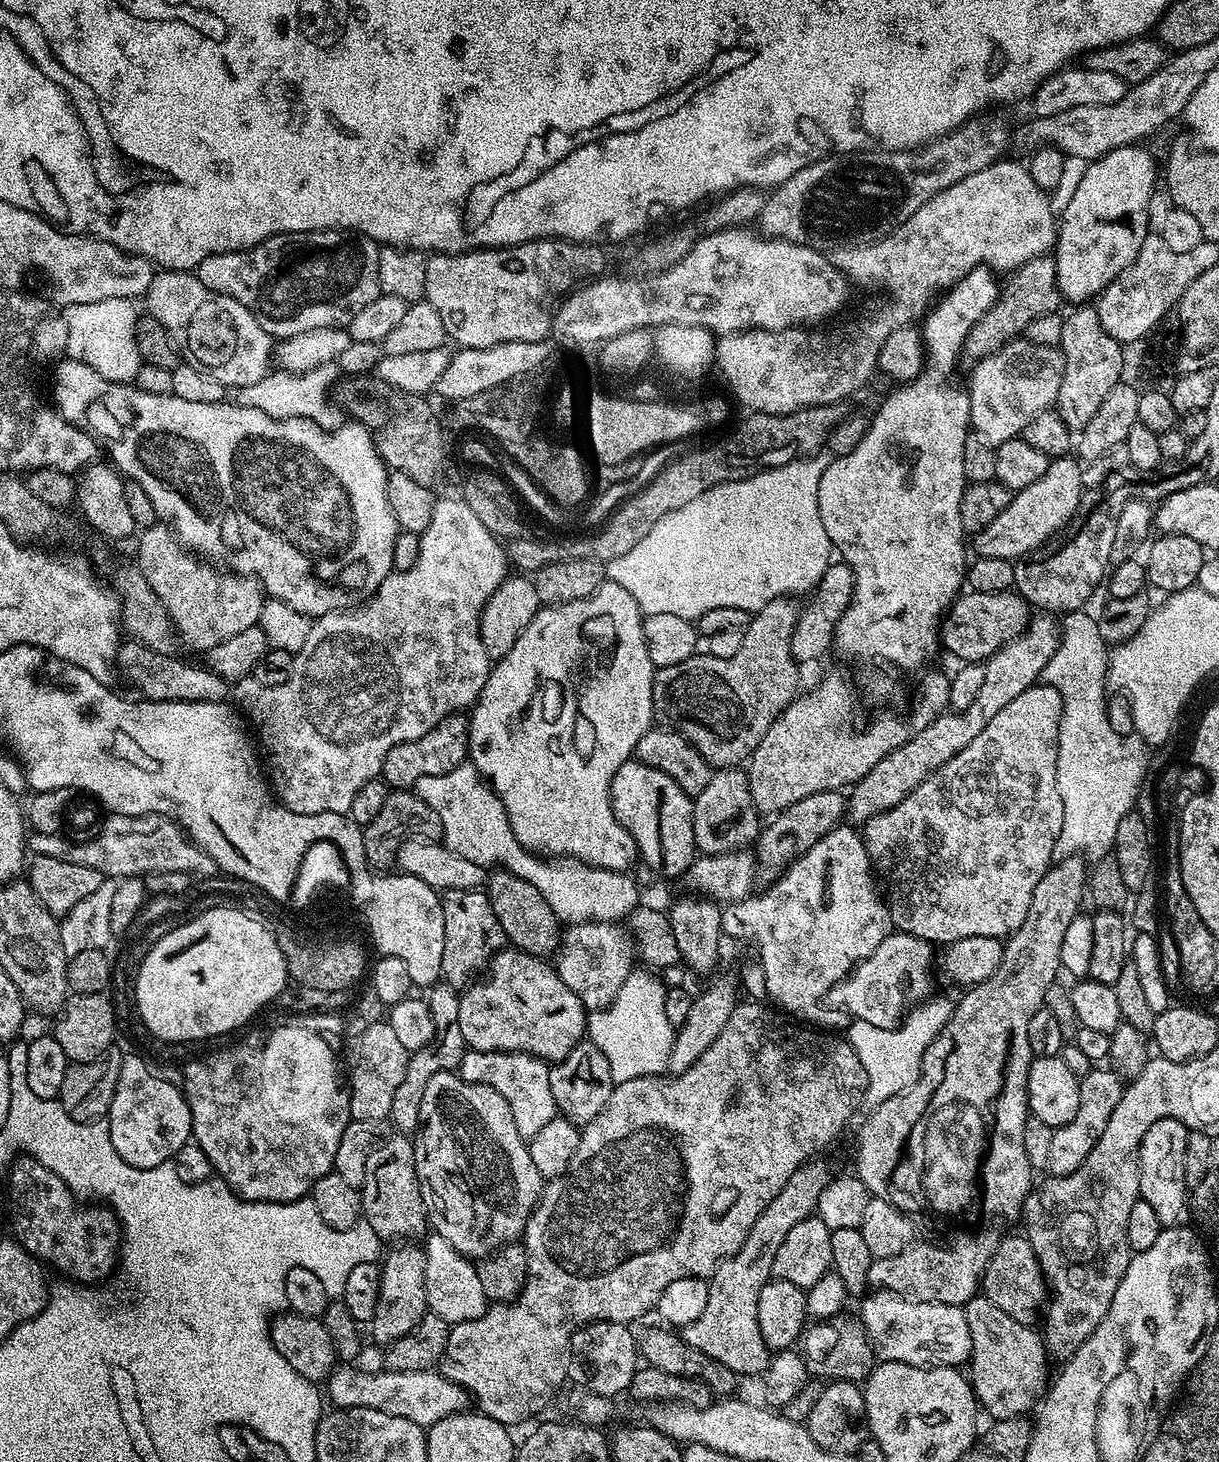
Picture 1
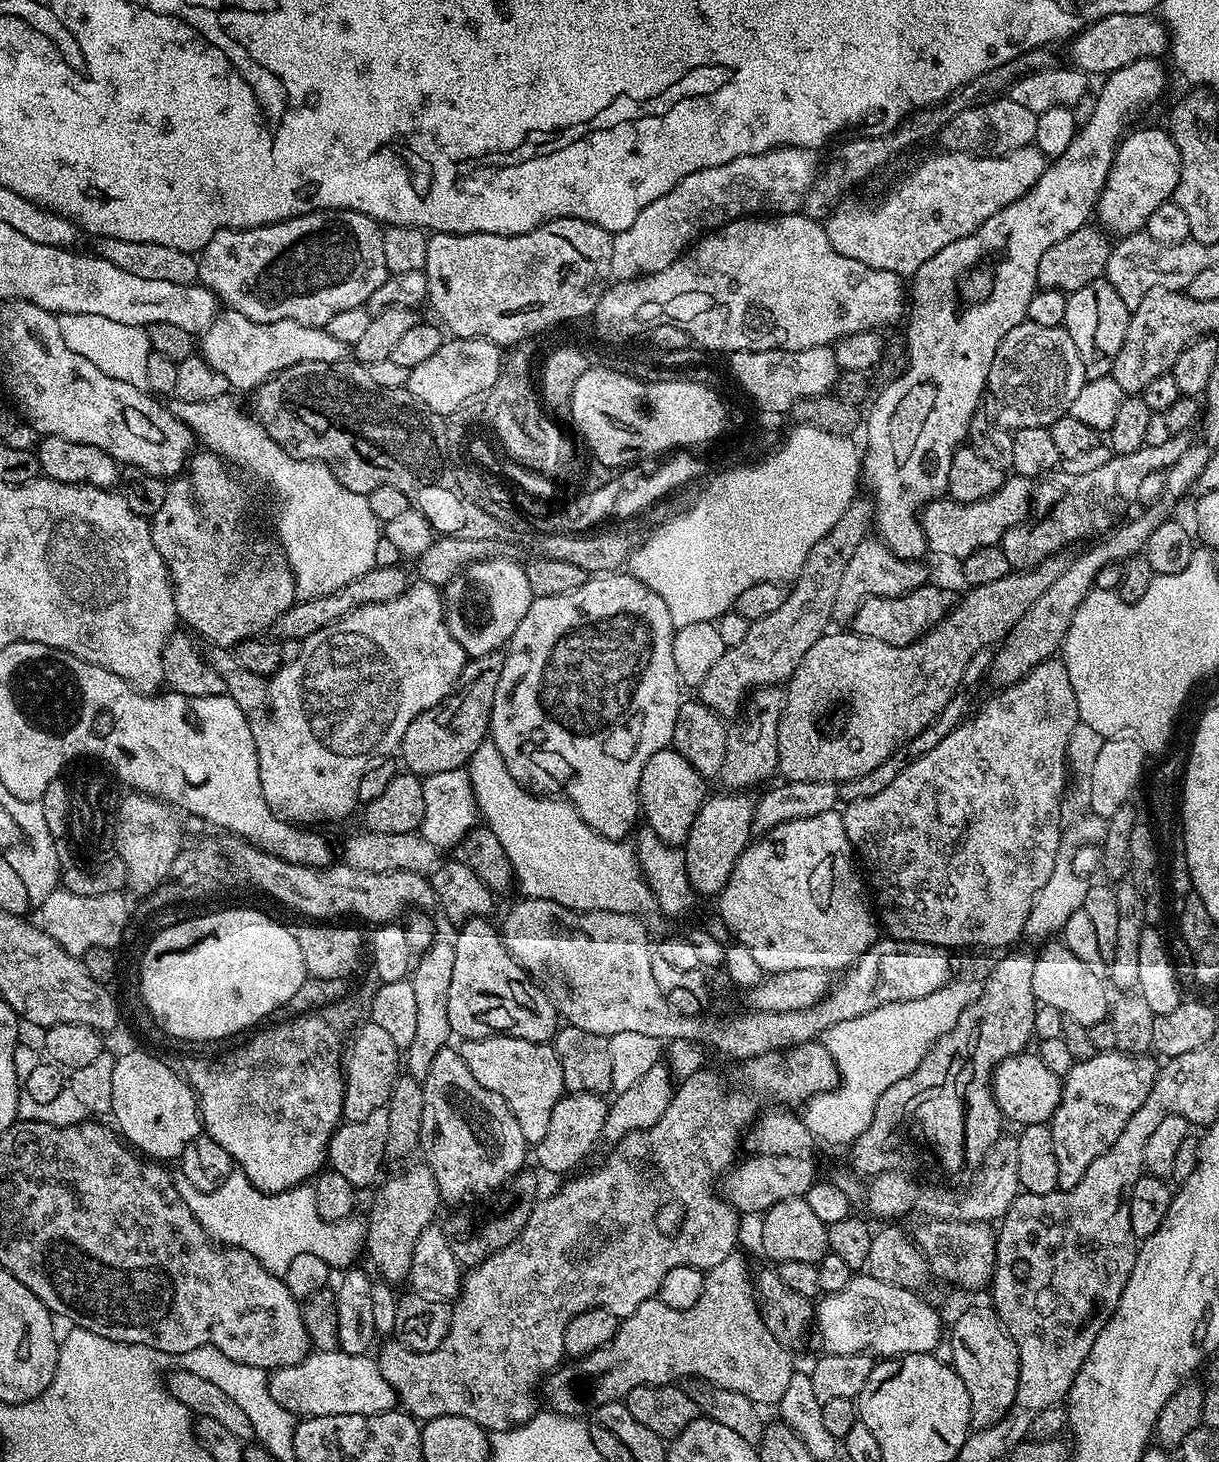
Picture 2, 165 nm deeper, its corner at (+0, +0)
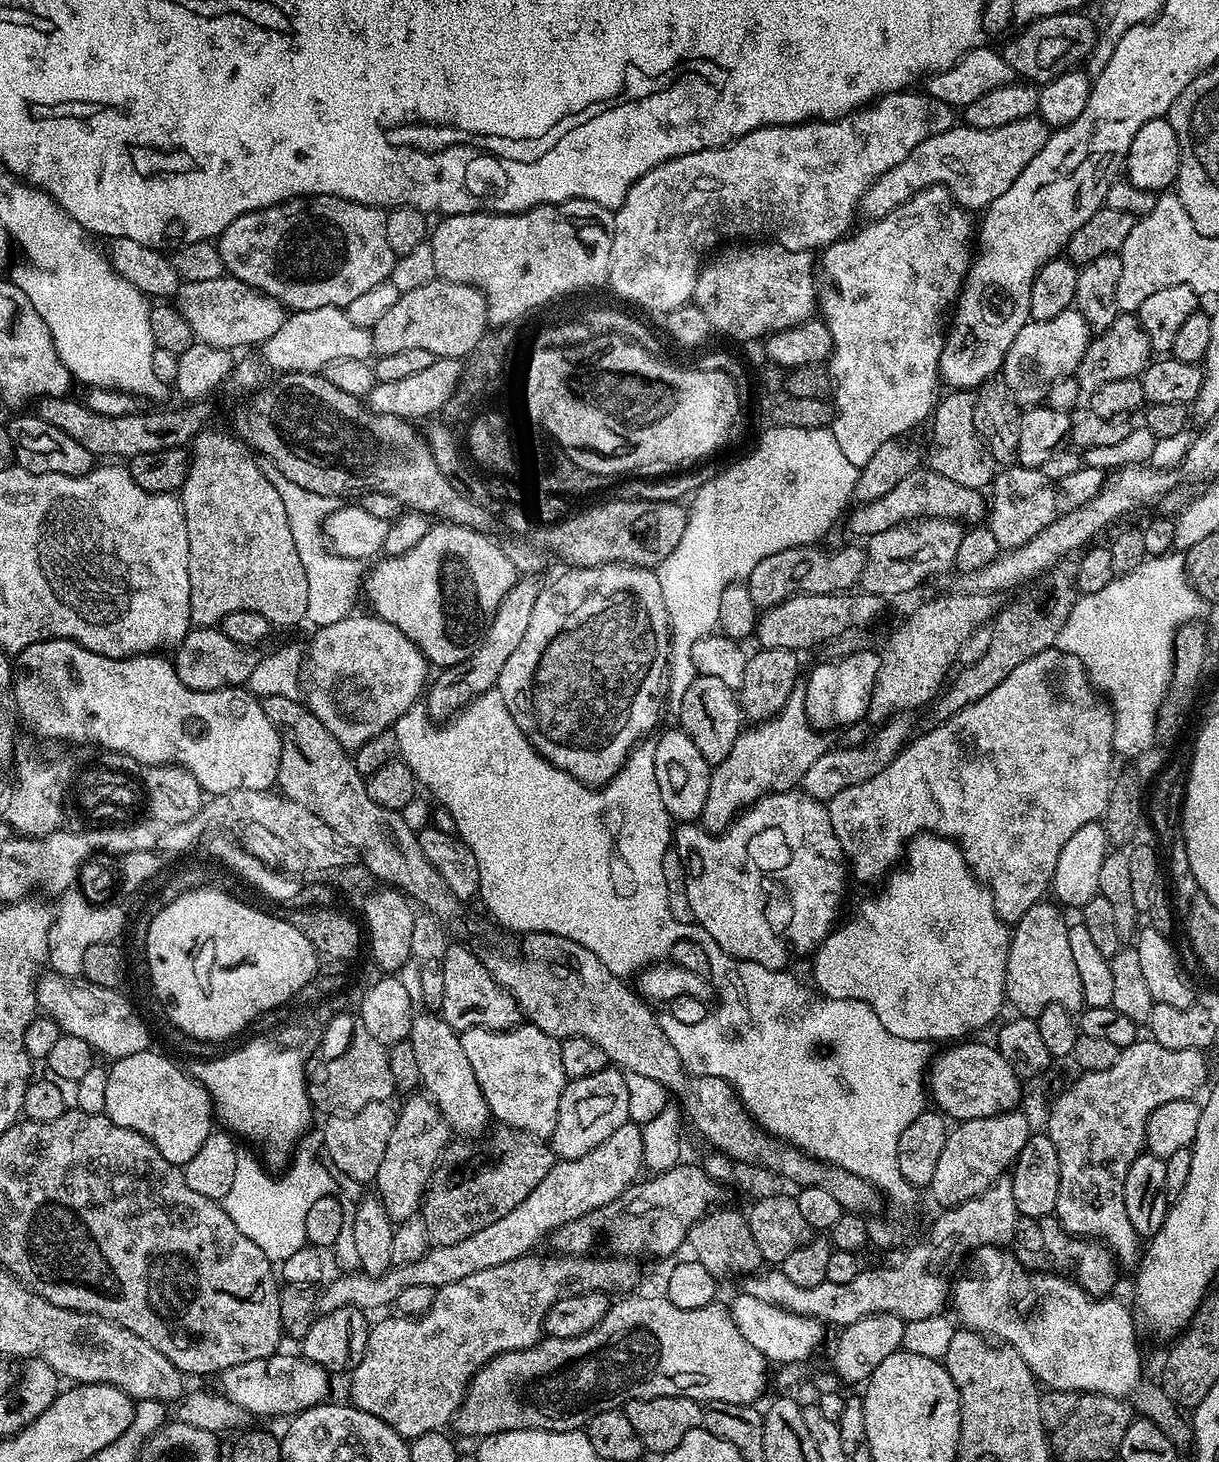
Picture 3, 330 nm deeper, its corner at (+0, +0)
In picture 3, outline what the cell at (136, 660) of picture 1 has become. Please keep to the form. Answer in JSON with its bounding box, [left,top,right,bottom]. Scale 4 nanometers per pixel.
[174,626,261,692]

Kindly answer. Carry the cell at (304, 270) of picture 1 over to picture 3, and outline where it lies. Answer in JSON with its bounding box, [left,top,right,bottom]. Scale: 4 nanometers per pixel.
[218,196,398,312]

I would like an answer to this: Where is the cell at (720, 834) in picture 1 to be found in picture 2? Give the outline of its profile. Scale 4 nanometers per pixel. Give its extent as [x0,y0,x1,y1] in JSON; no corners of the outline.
[718,686,784,791]

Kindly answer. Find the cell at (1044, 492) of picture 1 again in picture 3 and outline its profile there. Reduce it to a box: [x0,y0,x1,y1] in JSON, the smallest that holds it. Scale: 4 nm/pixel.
[847,466,986,538]

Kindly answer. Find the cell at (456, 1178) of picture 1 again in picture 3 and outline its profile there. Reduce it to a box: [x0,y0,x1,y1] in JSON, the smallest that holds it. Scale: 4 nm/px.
[407,1014,490,1138]

